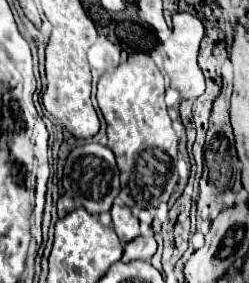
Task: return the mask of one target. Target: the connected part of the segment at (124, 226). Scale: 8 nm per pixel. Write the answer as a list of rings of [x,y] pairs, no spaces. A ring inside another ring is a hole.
[[[114,205],[110,213],[112,213],[114,231],[118,233],[118,237],[120,237],[122,243],[128,243],[128,241],[132,241],[134,237],[140,235],[138,219],[130,213],[128,207],[124,207],[124,205]]]

